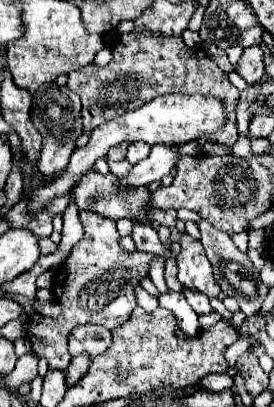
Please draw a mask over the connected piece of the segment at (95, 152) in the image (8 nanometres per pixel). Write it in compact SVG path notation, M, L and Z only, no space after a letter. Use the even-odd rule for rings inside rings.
M195 93L195 95L159 95L153 101L145 103L143 107L129 111L129 113L123 113L121 117L107 121L101 127L97 127L95 131L91 131L89 143L71 155L67 171L61 177L57 177L55 181L51 181L49 185L33 191L31 205L33 205L33 209L39 209L41 205L47 205L53 197L67 195L77 185L77 181L93 167L93 163L97 159L103 159L107 155L109 147L119 145L121 141L127 141L127 143L143 141L149 145L181 145L181 143L199 139L203 135L215 133L217 129L221 129L221 125L225 125L225 107L221 105L221 99L217 99L213 95L201 95L201 93Z

